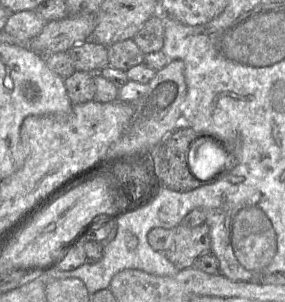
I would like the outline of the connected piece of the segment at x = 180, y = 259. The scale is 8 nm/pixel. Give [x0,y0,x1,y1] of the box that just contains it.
[163,222,211,270]

